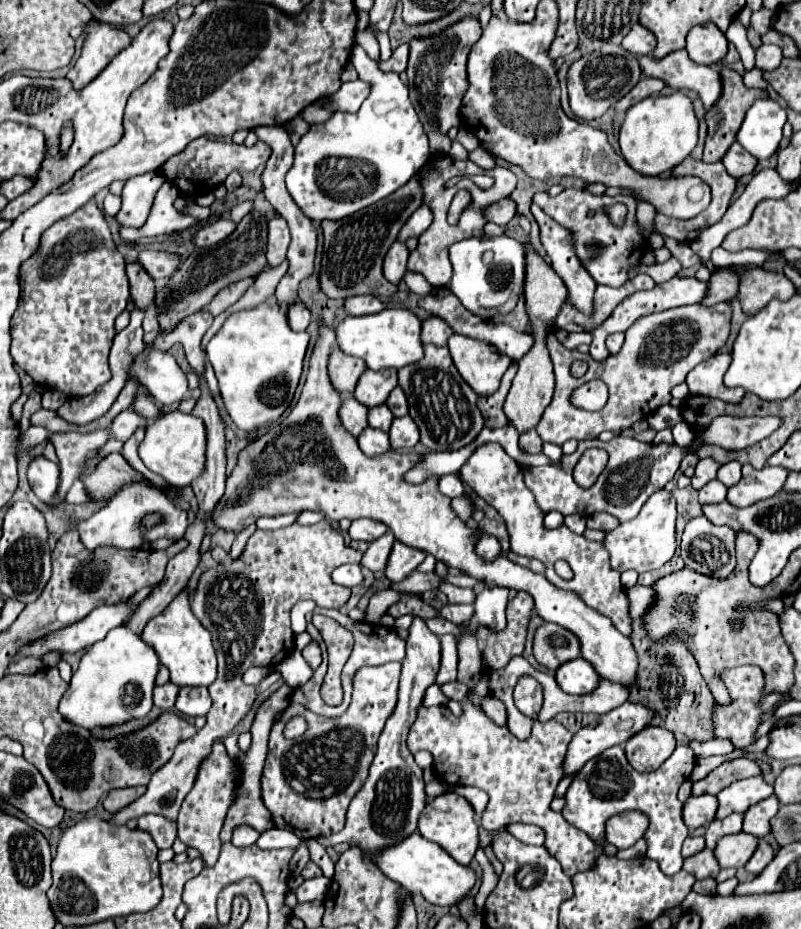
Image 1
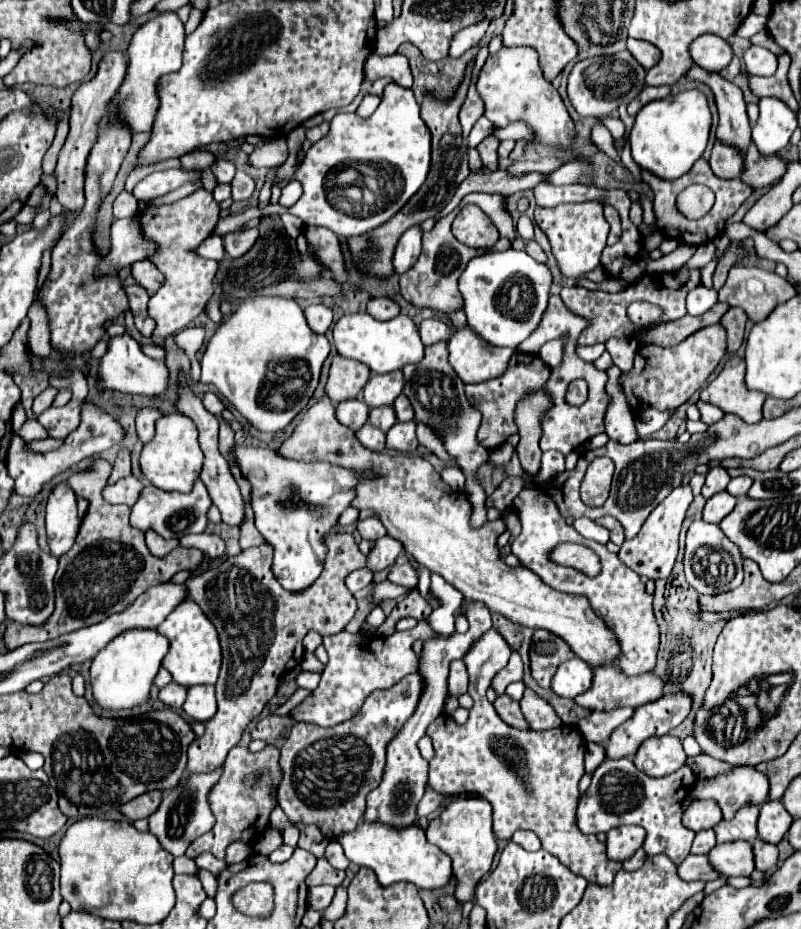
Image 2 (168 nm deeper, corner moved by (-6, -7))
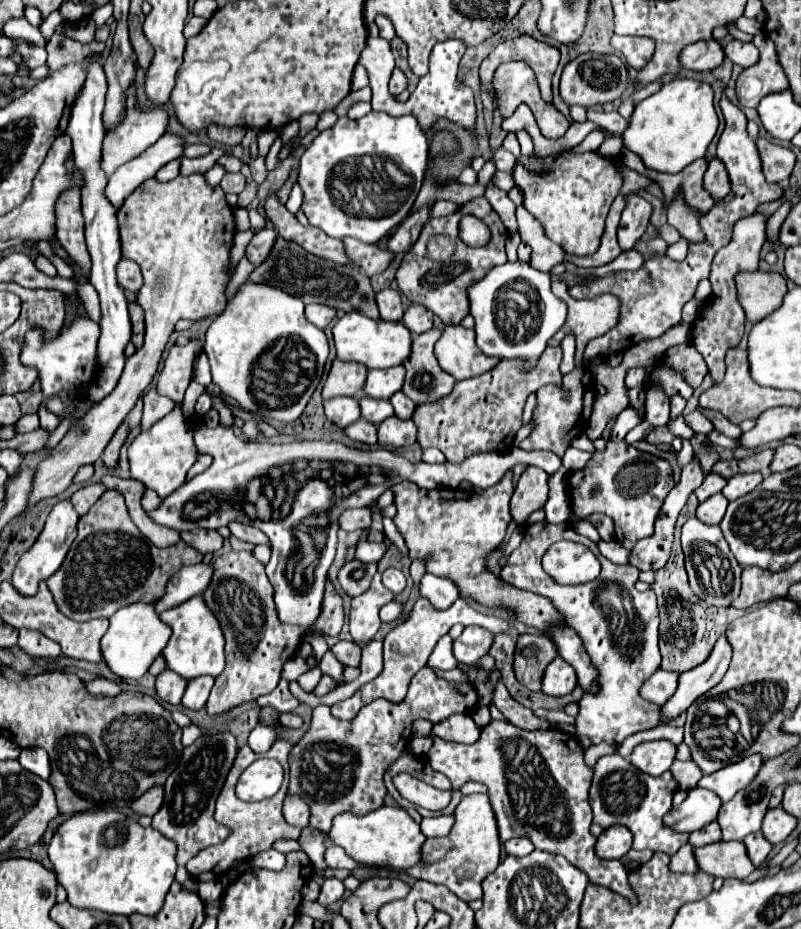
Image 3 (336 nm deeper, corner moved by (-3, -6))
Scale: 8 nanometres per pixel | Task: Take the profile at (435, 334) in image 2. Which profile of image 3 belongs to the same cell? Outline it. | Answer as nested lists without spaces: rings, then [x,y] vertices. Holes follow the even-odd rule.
[[[408,305],[408,309],[404,311],[404,319],[402,323],[414,333],[414,335],[420,335],[428,329],[432,329],[432,319],[434,319],[434,313],[422,305]]]

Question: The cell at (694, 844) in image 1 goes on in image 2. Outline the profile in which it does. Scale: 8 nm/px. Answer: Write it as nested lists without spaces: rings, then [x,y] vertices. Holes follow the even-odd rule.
[[[701,830],[697,832],[693,846],[691,846],[691,854],[709,854],[709,850],[715,846],[715,832],[713,830]]]

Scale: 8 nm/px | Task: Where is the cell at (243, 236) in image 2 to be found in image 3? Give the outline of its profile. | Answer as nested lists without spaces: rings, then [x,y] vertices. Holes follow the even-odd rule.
[[[264,227],[264,229],[262,229],[260,233],[256,233],[254,239],[250,241],[250,245],[248,245],[248,249],[246,249],[248,259],[250,259],[256,267],[262,265],[262,263],[268,259],[274,243],[276,243],[276,231],[270,229],[270,227]]]

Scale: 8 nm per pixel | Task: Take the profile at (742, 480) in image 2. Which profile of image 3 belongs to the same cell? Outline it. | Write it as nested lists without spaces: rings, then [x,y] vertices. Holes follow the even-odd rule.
[[[742,473],[742,475],[734,475],[728,479],[728,485],[722,489],[722,495],[728,501],[734,501],[746,493],[750,493],[752,489],[756,489],[762,483],[764,475],[762,473]]]

